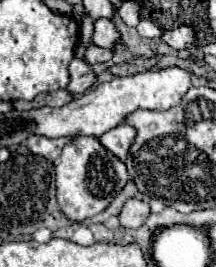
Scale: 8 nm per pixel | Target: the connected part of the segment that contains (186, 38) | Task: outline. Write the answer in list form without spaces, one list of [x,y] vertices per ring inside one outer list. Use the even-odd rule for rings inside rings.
[[[183,25],[178,28],[164,31],[162,38],[168,46],[182,50],[182,48],[192,48],[196,42],[195,32],[192,26]]]

